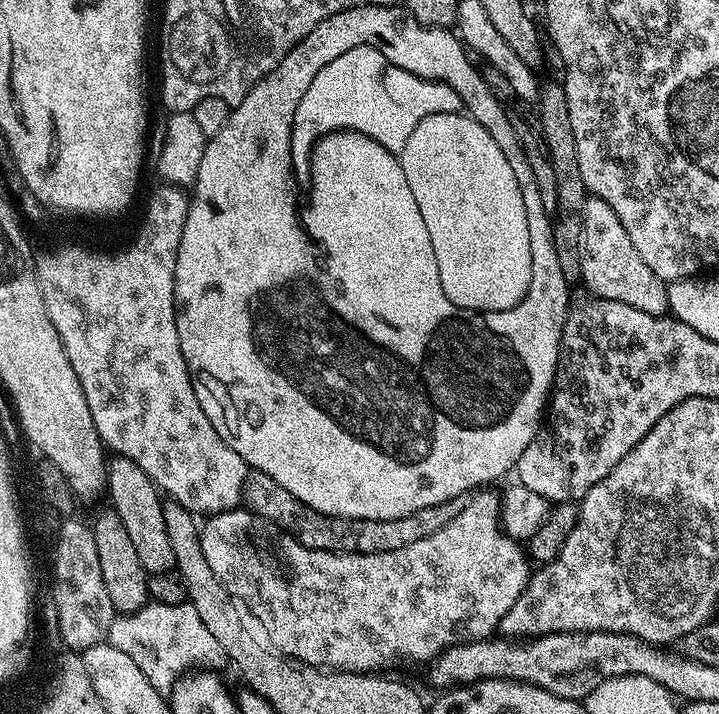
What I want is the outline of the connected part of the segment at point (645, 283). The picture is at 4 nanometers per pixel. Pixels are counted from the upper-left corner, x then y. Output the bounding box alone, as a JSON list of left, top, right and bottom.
[580,195,668,316]

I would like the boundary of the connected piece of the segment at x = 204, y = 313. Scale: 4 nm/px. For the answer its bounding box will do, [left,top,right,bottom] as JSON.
[176,2,570,520]

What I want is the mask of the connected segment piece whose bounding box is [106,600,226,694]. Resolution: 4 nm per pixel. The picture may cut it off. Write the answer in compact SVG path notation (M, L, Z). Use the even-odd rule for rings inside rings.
M152 600L140 611L121 613L112 621L106 640L118 650L125 651L137 663L150 684L162 694L169 693L180 677L193 666L216 670L226 662L221 651L210 652L206 647L208 635L205 623L189 600L178 605ZM188 608L192 608L192 616L196 616L192 624L200 624L200 632L192 632L192 624L188 624Z

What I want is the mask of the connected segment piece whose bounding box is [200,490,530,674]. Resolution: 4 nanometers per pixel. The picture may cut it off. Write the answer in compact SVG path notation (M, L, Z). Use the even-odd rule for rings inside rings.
M480 490L475 493L471 497L473 500L469 499L467 503L464 505L464 509L462 510L462 514L458 514L458 518L453 518L449 524L446 526L442 526L442 530L438 530L434 534L430 534L426 538L418 538L418 542L410 542L410 546L402 546L402 550L386 550L382 554L358 554L357 552L327 552L326 550L314 550L313 548L307 548L306 546L302 546L299 544L296 539L291 536L288 532L283 532L278 526L274 526L270 522L266 522L266 518L262 518L258 514L254 514L253 512L245 510L243 507L235 508L232 512L219 512L218 515L211 517L207 521L208 525L203 525L201 534L200 534L200 545L202 546L202 554L206 554L206 562L210 562L210 568L214 570L214 574L217 578L219 578L220 583L224 585L225 588L228 589L229 593L233 597L242 599L248 603L247 611L251 613L251 615L255 617L258 621L260 619L259 627L263 629L266 633L267 643L271 644L275 651L279 652L281 656L287 658L292 662L299 662L301 665L307 666L309 668L314 668L317 670L335 670L337 672L358 672L361 674L380 674L385 670L384 668L392 668L395 666L399 660L409 660L412 664L421 664L421 666L427 665L429 662L436 659L437 656L440 656L444 653L448 648L453 648L454 646L458 646L459 644L469 644L470 642L474 642L475 640L487 640L489 637L493 635L499 629L500 623L502 622L502 618L506 618L506 614L510 610L510 606L514 606L514 602L520 596L521 592L524 591L525 584L528 583L530 579L529 569L524 569L524 558L526 560L526 552L523 547L517 541L513 540L508 535L505 535L501 529L501 521L500 521L500 504L501 497L497 495L495 492L488 492L492 490Z

